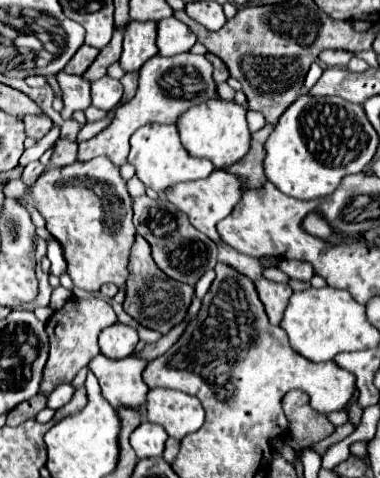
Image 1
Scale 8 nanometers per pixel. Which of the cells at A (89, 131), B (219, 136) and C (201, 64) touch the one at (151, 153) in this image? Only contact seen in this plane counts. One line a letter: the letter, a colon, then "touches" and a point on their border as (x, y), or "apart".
A: apart
B: touches (189, 152)
C: touches (142, 126)

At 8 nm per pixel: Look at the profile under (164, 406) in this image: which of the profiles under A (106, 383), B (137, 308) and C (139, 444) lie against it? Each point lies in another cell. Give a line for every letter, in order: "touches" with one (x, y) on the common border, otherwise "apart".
A: touches (145, 396)
B: apart
C: touches (158, 424)

